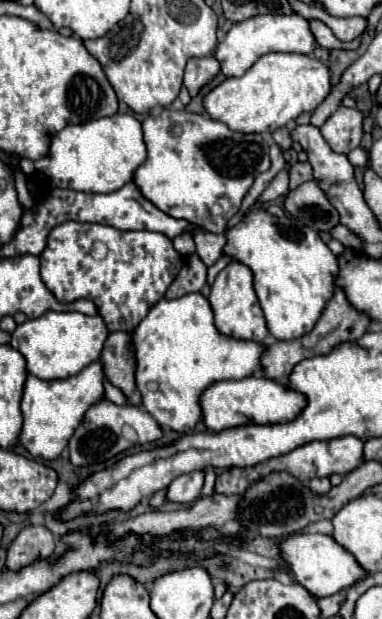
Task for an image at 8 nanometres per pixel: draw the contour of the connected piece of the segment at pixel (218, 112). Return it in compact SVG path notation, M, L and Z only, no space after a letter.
M268 53L268 55L262 55L242 77L228 77L220 85L216 85L212 91L208 91L204 97L204 111L212 119L232 127L232 131L244 131L244 133L276 131L292 123L300 113L314 111L330 93L330 87L332 83L330 83L328 67L320 63L318 59L312 59L300 53Z

